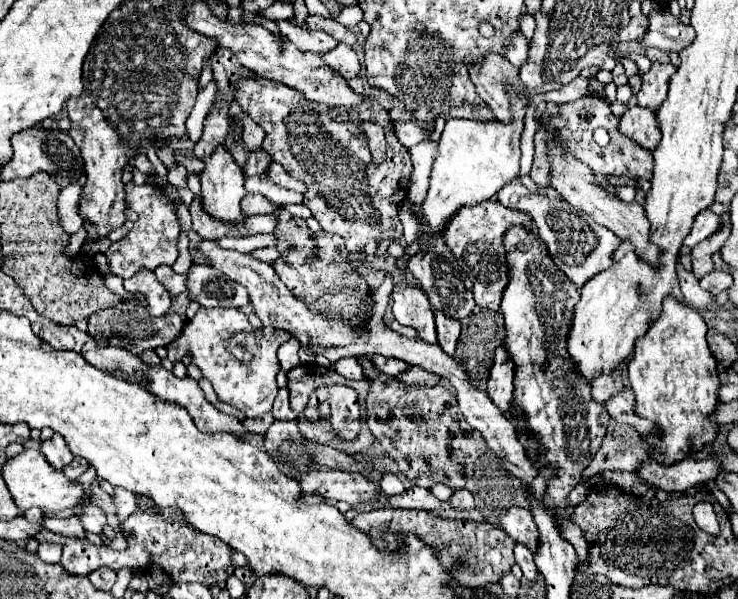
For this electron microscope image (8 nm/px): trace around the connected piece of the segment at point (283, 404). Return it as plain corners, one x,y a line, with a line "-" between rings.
279,389
279,395
277,395
275,403
273,403
271,413
273,413
275,419
279,419
279,421
295,419
295,413
293,413
291,407
289,407
289,393
287,393
287,389

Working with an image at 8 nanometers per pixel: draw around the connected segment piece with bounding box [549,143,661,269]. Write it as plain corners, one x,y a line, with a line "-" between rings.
549,143
549,159
551,159
551,187
555,191
559,191
563,195
565,201
569,201
575,209
585,211
587,215
591,215
599,225
611,229
621,241
629,241
635,247
635,253
639,253
639,259
643,259
649,267
657,269
659,267
659,255
661,249
649,241
649,221
645,215
645,209
639,203
625,203
621,199
611,197
607,191
603,191
601,187
597,187
593,183
593,171
579,159
575,159
573,155
569,155
567,151
555,147

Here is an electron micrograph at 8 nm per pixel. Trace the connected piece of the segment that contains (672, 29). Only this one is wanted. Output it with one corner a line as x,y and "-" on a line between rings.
653,9
649,15
649,25
645,37
641,39
641,47
655,47
661,51
679,51
695,39
695,31
689,25
679,23
669,9

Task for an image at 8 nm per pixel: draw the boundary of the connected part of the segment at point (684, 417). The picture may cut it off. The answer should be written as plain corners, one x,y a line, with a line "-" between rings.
675,297
663,299
661,315
651,323
647,335
637,339
627,369
637,399
637,415
653,419
665,433
661,441
647,439
655,447
655,461
671,465
685,459
689,445
699,449
715,439
717,425
707,415
717,407
717,361
707,343
707,325
695,309

